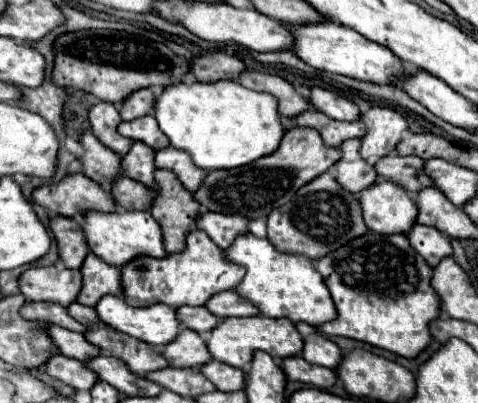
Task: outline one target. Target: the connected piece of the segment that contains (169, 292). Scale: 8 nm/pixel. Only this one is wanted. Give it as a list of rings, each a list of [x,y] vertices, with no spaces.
[[[193,228],[185,236],[185,250],[177,254],[169,254],[165,258],[153,256],[137,256],[129,264],[121,266],[121,286],[123,300],[129,306],[151,306],[151,304],[167,304],[167,306],[203,306],[213,294],[235,288],[245,270],[237,264],[227,262],[221,256],[221,248],[211,242],[211,238]]]

